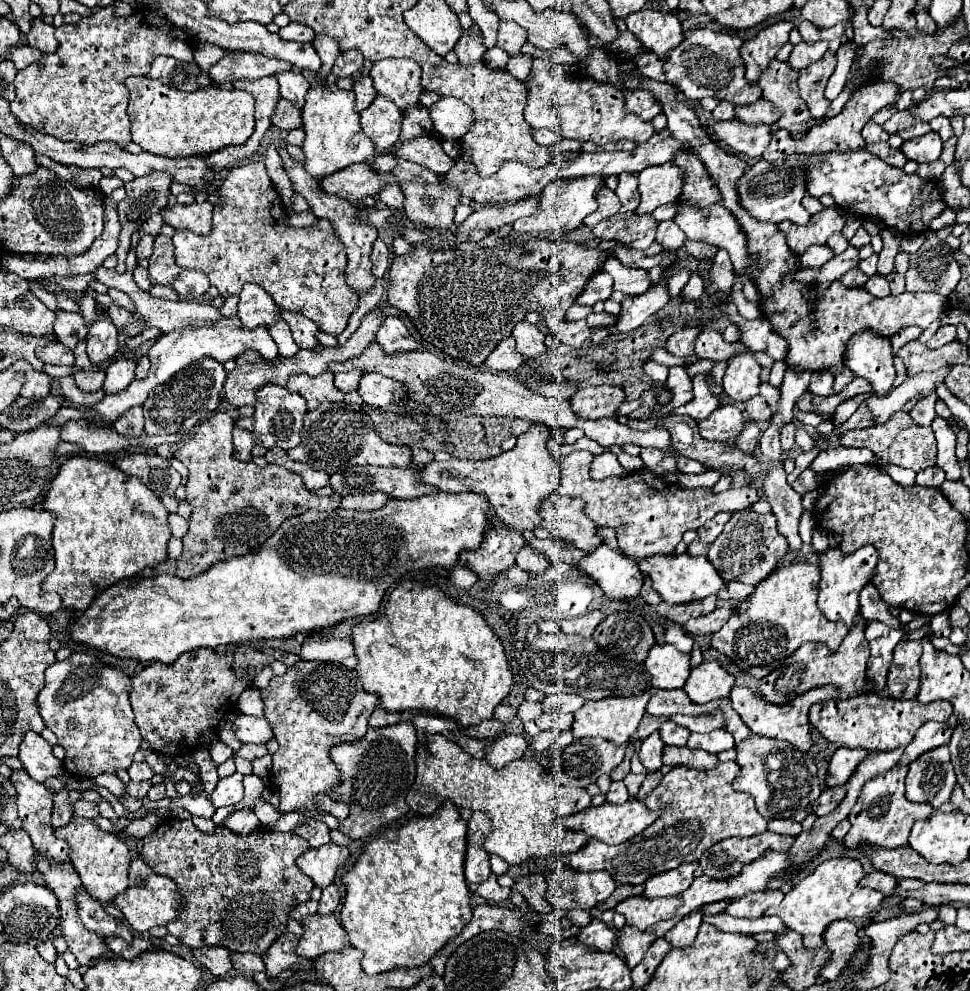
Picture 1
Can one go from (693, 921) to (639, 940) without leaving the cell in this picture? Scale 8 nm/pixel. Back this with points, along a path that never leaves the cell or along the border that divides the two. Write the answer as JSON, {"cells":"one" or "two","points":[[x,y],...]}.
{"cells":"two","points":[[663,938],[665,936],[665,933],[667,933],[669,929],[675,927],[675,925],[679,923],[679,921],[682,921],[684,919],[684,916]]}

